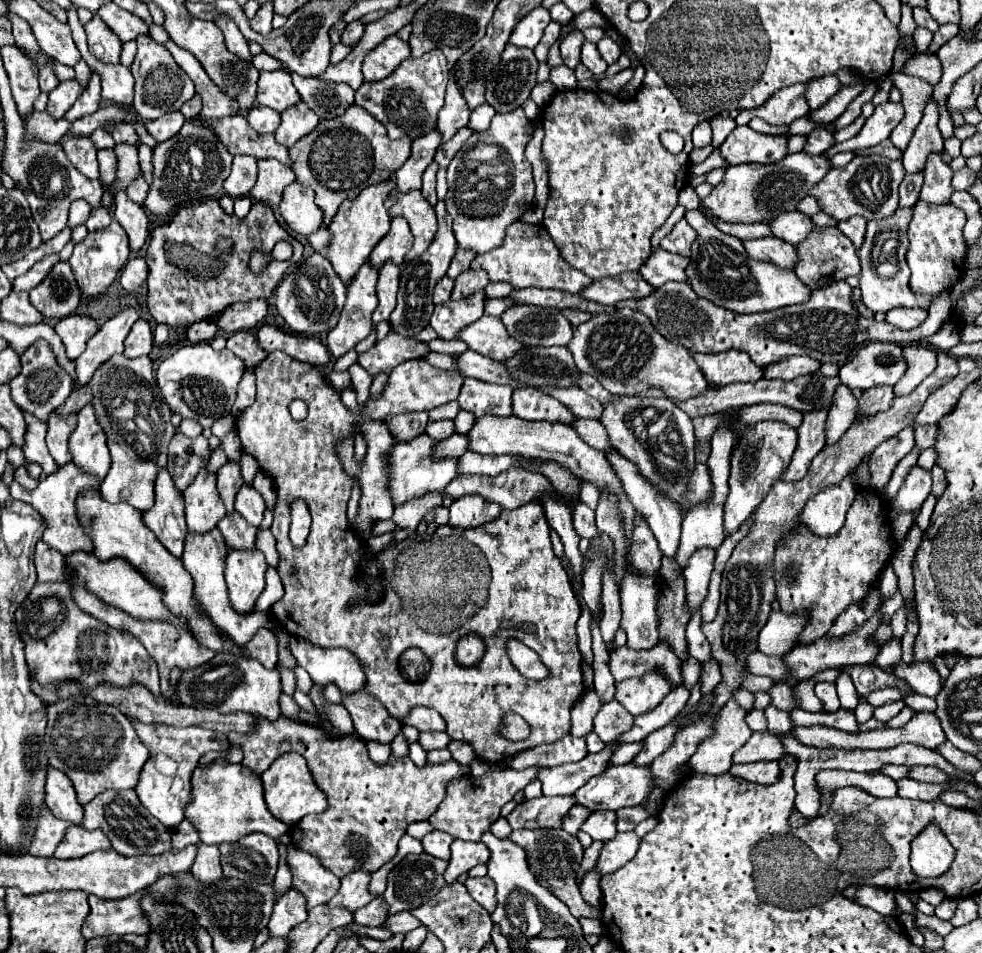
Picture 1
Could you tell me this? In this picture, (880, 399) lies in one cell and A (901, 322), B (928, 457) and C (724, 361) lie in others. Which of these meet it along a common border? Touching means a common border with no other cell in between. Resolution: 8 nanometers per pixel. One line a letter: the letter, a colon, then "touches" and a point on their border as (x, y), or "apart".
A: apart
B: apart
C: apart

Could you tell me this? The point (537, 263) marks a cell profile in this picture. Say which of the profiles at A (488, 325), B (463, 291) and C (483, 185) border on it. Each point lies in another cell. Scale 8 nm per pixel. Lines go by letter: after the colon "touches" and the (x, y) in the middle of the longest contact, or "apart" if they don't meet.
A: apart
B: touches (484, 271)
C: touches (501, 241)

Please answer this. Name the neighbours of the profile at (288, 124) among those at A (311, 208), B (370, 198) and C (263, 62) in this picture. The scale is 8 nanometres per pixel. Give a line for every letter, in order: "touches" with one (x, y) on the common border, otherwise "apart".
A: apart
B: apart
C: apart

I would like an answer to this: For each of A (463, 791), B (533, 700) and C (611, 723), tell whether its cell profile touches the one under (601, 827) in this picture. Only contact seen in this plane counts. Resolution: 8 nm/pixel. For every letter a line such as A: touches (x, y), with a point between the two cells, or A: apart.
A: apart
B: apart
C: apart

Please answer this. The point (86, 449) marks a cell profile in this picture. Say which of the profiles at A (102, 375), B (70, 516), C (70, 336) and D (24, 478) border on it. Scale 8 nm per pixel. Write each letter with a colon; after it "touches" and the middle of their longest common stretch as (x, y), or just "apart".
A: touches (105, 439)
B: touches (86, 471)
C: apart
D: apart

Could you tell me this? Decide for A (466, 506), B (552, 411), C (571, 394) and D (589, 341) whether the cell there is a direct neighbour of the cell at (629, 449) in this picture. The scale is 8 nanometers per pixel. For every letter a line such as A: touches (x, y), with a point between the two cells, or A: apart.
A: apart
B: apart
C: touches (601, 411)
D: touches (671, 400)

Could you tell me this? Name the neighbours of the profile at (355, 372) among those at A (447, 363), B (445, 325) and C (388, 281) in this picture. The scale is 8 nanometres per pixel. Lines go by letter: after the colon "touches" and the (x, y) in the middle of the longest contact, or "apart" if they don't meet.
A: apart
B: apart
C: apart

